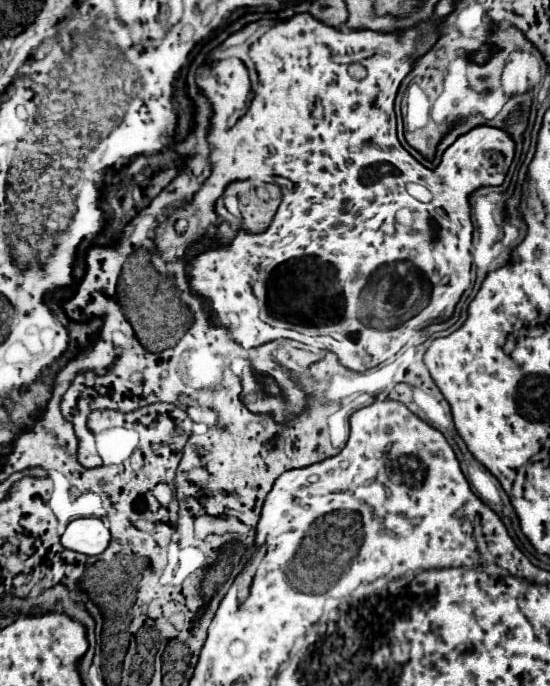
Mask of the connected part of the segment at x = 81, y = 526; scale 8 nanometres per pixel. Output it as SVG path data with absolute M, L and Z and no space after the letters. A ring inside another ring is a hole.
M76 518L66 526L60 542L68 550L96 556L108 548L110 530L100 518Z

